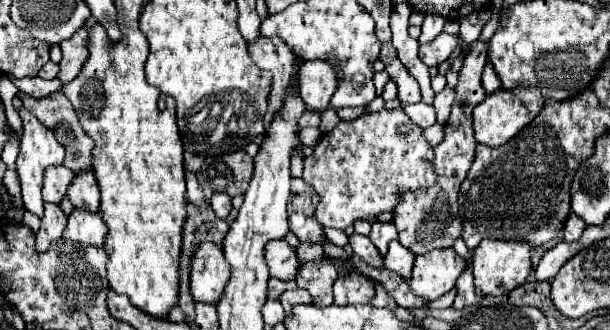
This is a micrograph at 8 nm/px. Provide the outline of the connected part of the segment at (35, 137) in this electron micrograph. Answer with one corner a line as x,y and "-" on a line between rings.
20,108
18,110
22,116
22,124
24,124
24,134
22,134
22,142
20,142
20,154
16,160
16,172
18,172
18,180
22,184
22,198
24,198
24,206
28,212
36,214
38,218
42,218
44,214
44,200
42,200
42,174
46,170
46,166
56,166
64,162
64,148
62,144
56,140
54,132
50,132
48,128
44,128
38,118
34,118
28,110

